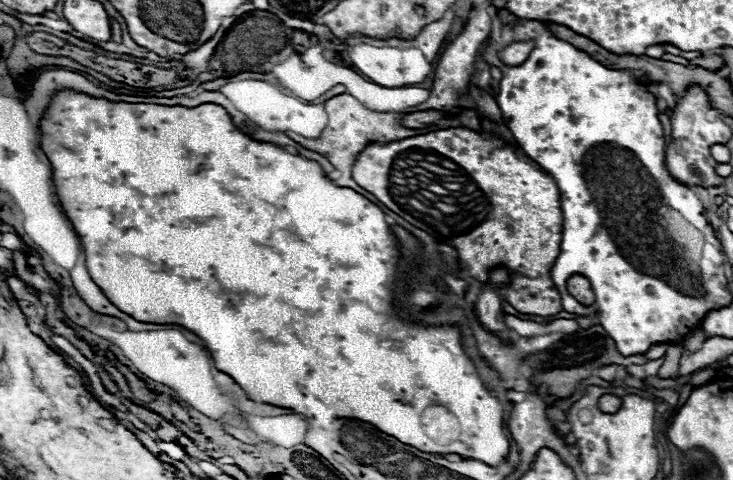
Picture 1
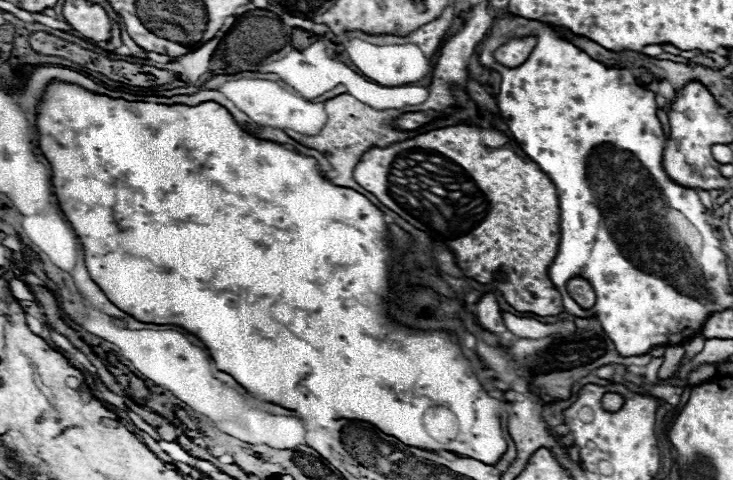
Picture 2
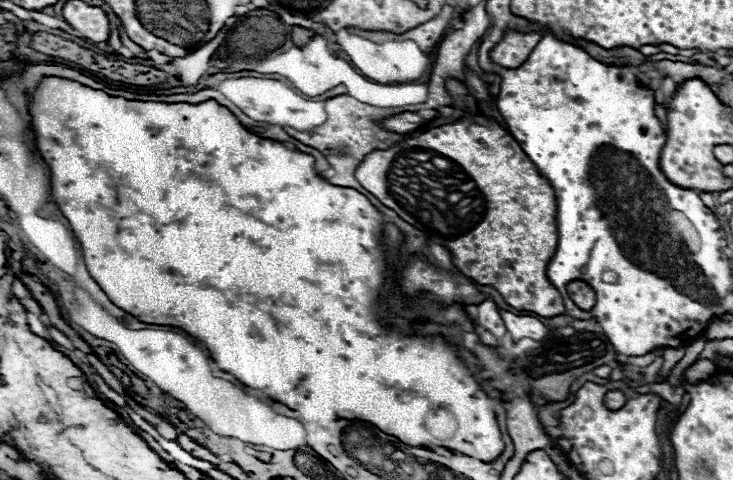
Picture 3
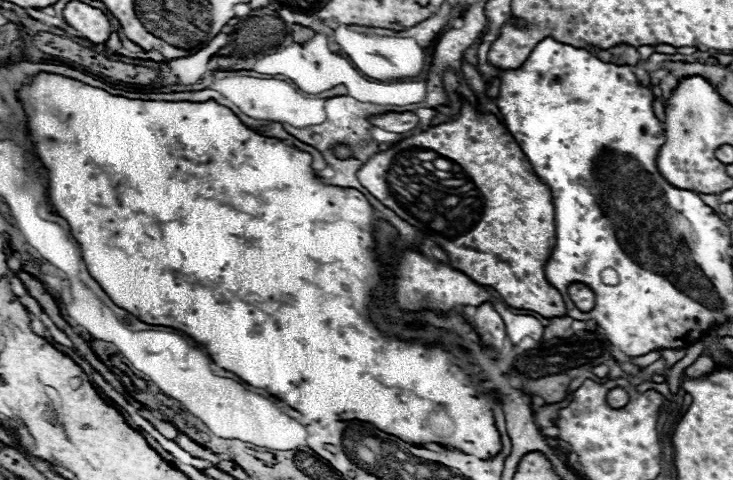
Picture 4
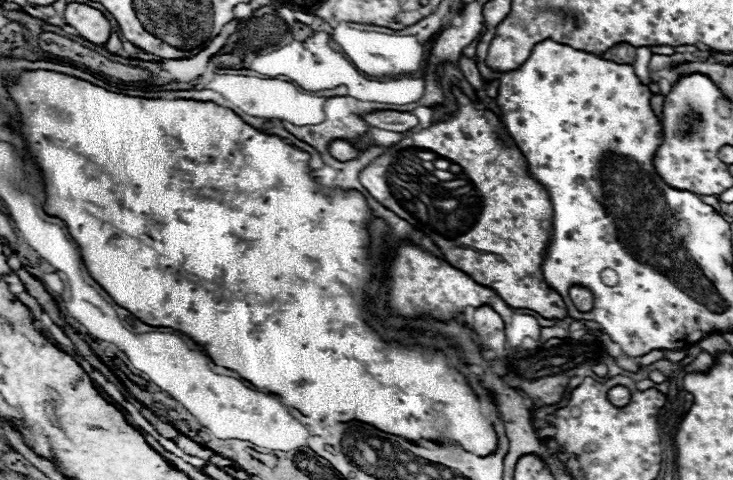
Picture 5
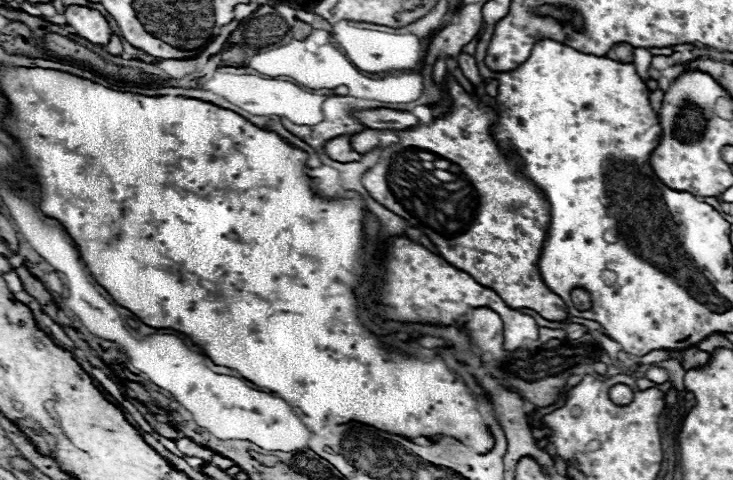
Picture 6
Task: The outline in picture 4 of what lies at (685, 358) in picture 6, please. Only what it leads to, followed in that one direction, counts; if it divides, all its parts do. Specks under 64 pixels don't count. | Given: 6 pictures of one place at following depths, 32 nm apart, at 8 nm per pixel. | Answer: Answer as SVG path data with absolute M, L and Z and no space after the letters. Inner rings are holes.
M700 354L698 360L684 370L684 376L704 376L704 374L708 374L712 370L714 370L714 360L710 356L706 356L706 354Z

